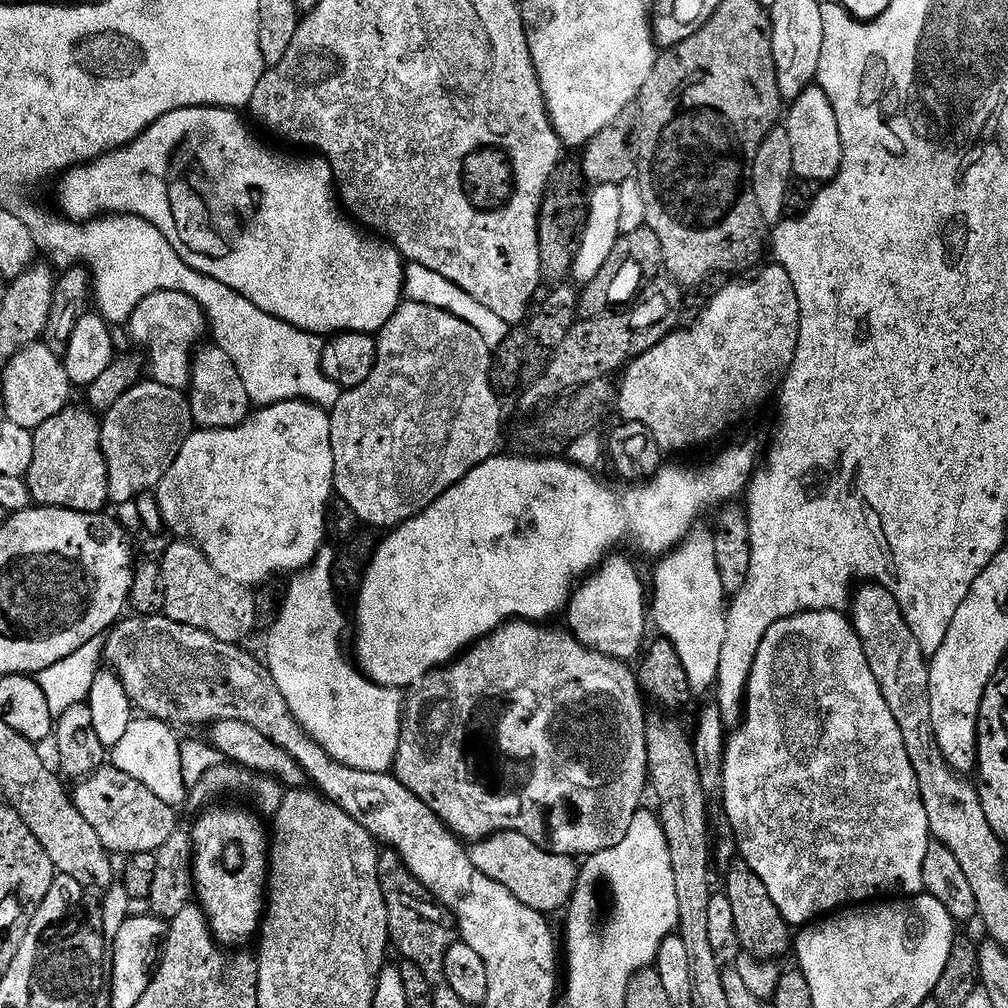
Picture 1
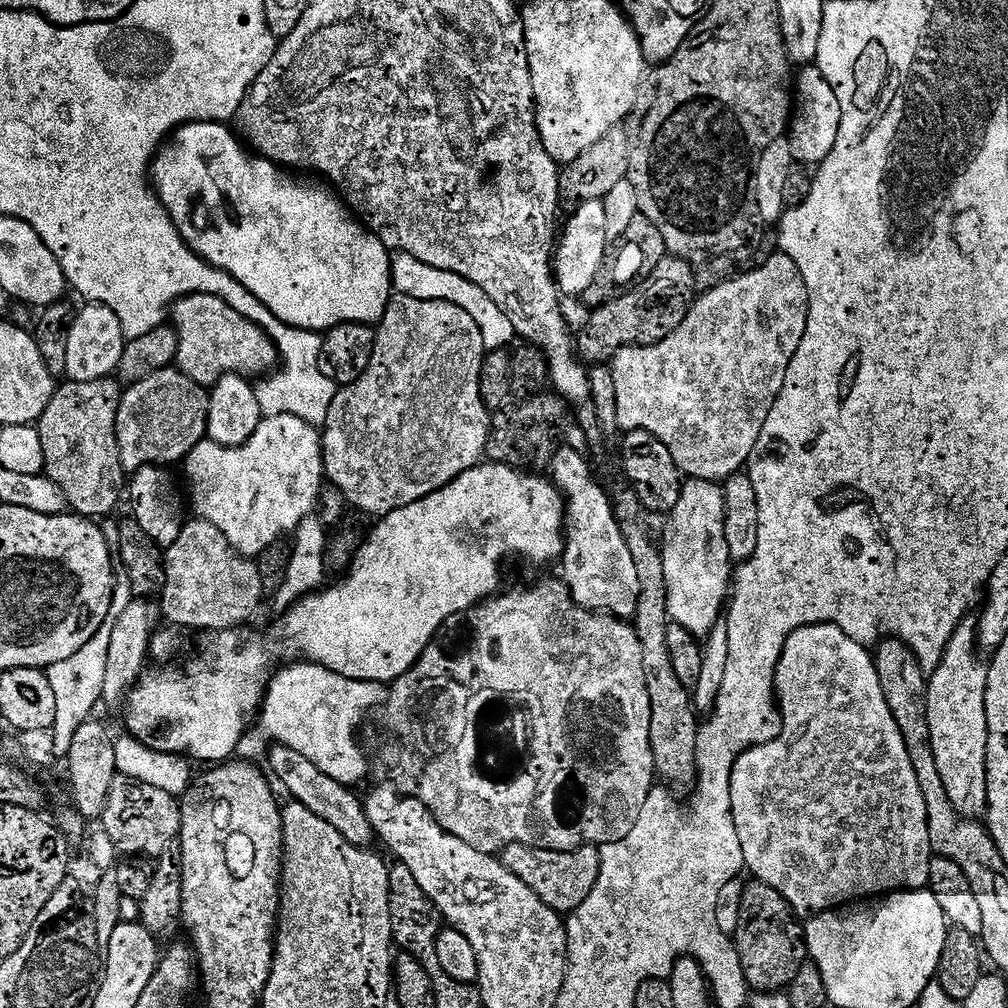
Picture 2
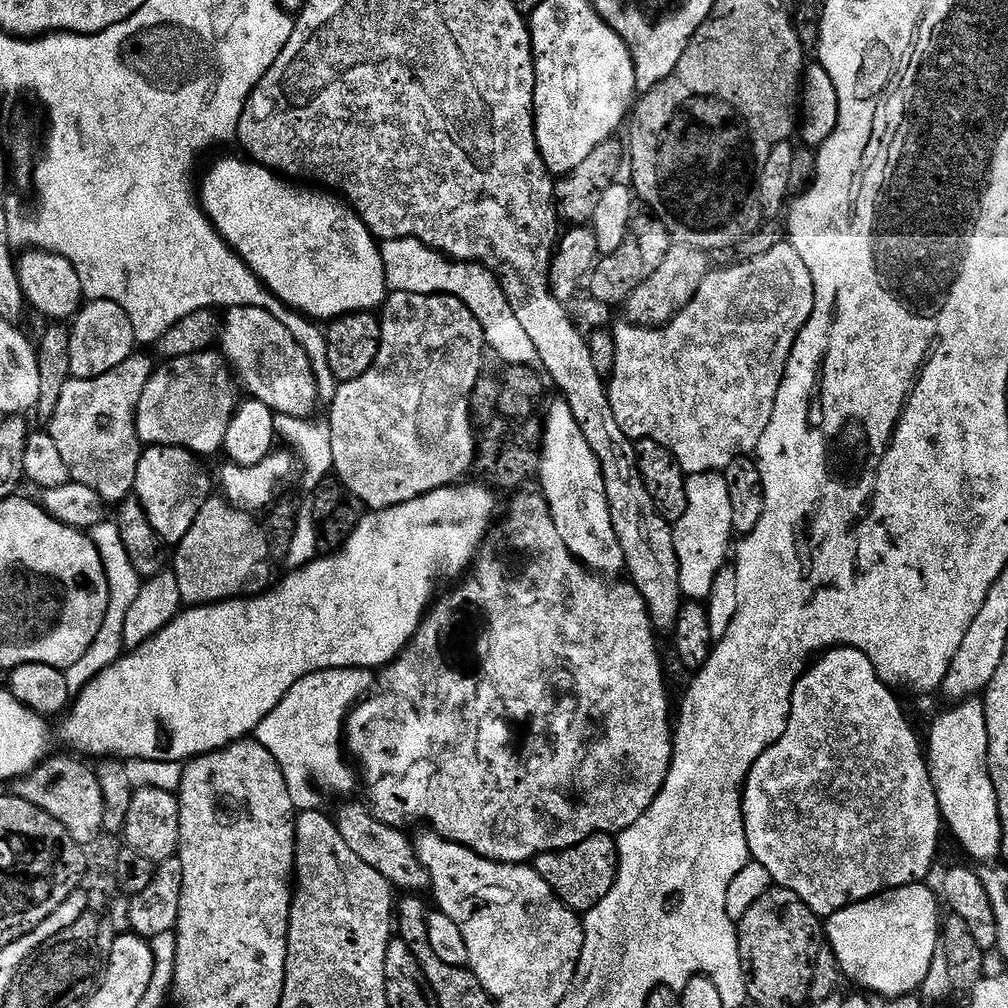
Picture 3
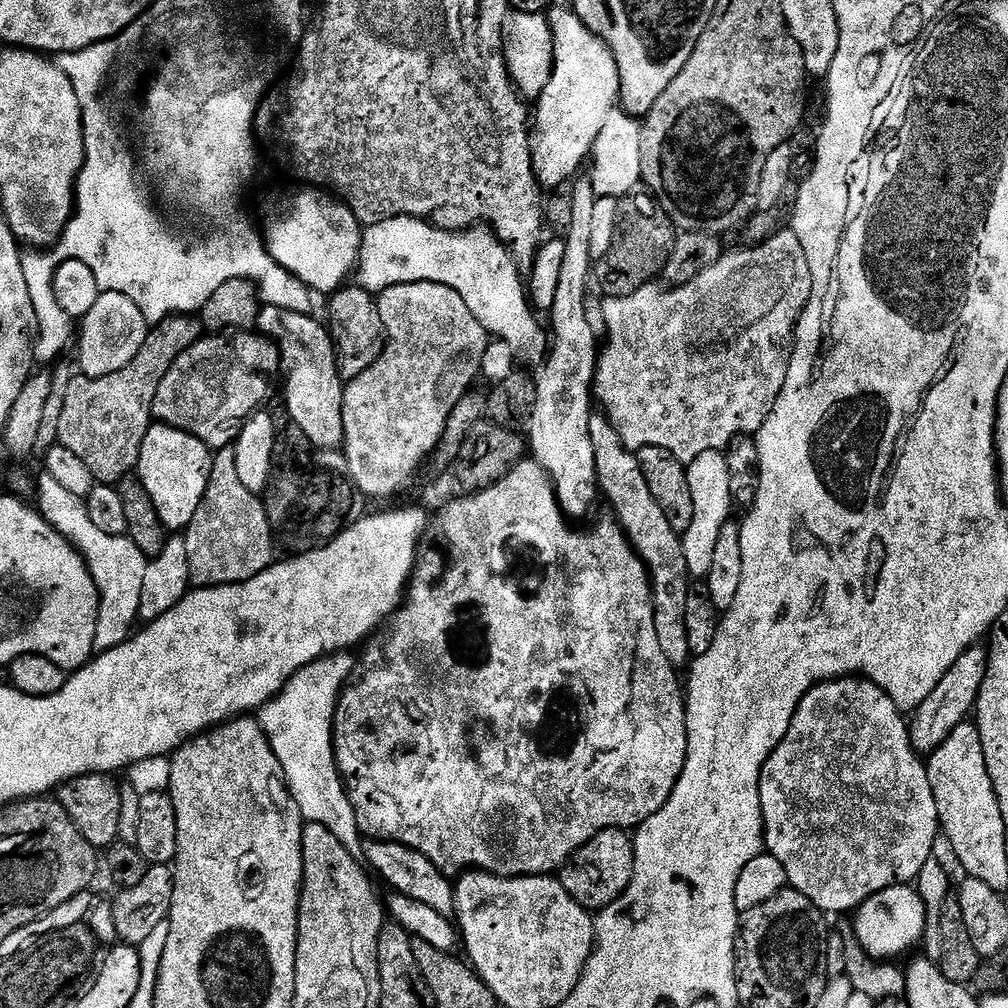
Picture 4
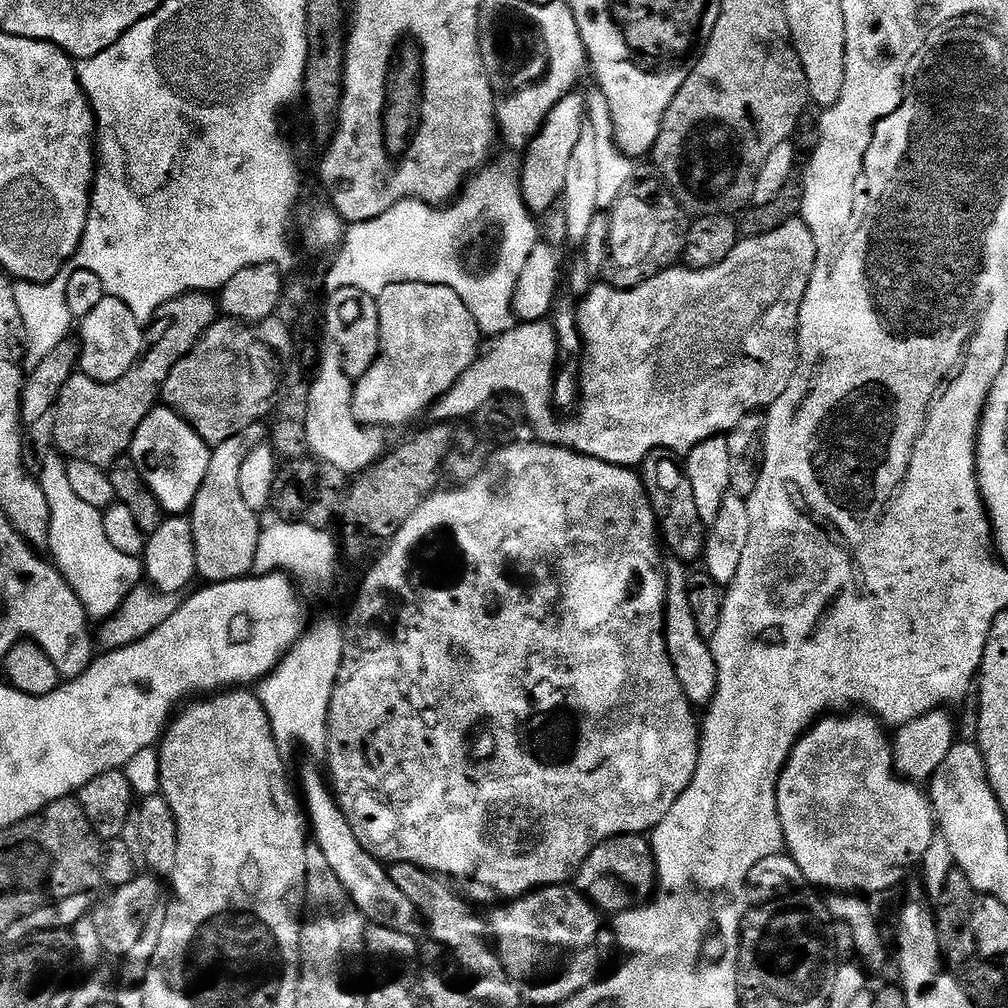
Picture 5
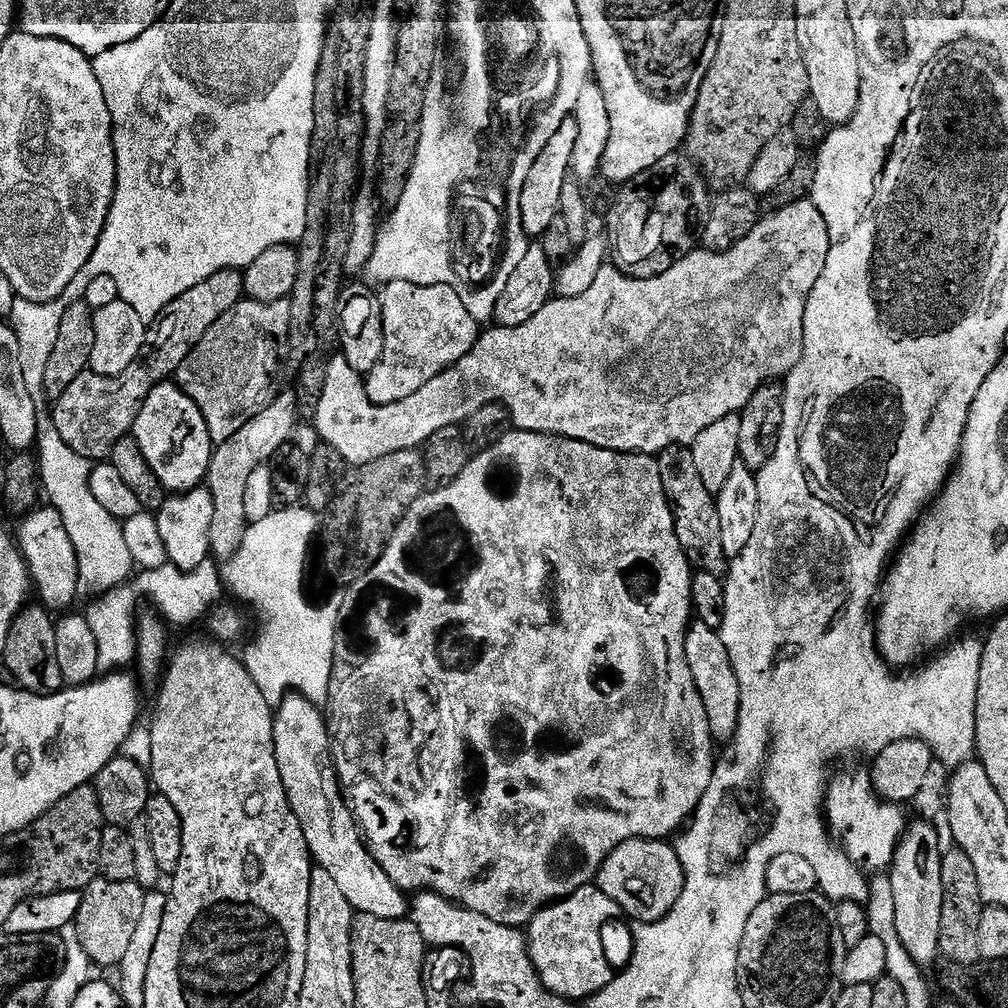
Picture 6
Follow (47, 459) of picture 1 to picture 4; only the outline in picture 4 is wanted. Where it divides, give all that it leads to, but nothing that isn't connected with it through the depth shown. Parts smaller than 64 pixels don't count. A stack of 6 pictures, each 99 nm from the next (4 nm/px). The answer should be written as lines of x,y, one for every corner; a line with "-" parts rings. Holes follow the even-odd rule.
188,314
171,316
149,331
146,342
142,342
142,350
138,350
130,366
122,366
122,370
102,378
73,375
59,419
58,444
86,462
86,470
90,470
93,481
116,486
136,472
142,438
146,438
154,423
154,394
158,394
158,386
162,386
162,378
166,378
170,366
174,366
178,354
194,346
201,336
199,319

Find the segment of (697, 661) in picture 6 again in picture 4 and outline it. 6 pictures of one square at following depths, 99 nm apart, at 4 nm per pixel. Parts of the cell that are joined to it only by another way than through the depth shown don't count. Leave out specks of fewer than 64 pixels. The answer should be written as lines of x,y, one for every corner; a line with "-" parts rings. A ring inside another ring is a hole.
594,414
590,418
590,442
594,446
594,458
596,459
596,483
599,491
612,503
615,519
624,530
625,536
632,544
633,550
640,555
640,561
648,567
648,575
652,578
652,604
654,606
654,626
658,630
658,642
662,646
662,654
674,666
687,665
692,651
690,642
686,636
686,598
690,591
690,577
686,566
686,554
681,533
675,532
662,514
662,506
654,498
652,488
644,477
644,467
640,465
639,455
633,449
628,448
614,430
614,426
603,414

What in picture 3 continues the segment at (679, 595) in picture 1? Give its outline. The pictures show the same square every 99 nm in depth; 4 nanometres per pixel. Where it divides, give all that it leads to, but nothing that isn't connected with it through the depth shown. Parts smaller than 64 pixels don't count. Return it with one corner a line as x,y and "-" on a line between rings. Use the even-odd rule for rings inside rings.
703,472
687,477
686,502
686,514
672,530
680,567
680,595
692,602
704,602
714,590
714,578
718,578
720,571
729,563
730,549
733,547
730,490
723,475
720,472

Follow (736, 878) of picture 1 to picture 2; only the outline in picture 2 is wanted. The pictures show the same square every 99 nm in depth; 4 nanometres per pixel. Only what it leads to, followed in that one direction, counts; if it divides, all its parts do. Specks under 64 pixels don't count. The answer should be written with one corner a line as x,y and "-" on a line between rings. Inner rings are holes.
759,882
744,885
741,920
734,935
734,943
744,977
753,993
783,992
791,988
800,965
805,963
808,956
804,924
784,901
782,894
778,894
778,890

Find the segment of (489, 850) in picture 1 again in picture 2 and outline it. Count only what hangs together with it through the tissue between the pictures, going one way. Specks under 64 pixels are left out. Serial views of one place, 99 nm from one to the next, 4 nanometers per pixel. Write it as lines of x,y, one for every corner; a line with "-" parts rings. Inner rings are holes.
515,844
505,848
502,853
504,865
507,866
546,906
561,914
571,914
576,911
586,898
590,898
590,890
598,882
600,873
600,848
596,846
585,846
575,848
572,852
555,852
545,848
535,848
525,844

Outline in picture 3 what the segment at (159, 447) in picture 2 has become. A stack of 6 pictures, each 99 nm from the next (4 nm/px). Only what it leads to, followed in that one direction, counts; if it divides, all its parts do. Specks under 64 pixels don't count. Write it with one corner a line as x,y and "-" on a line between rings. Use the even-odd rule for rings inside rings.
219,351
195,352
157,367
136,407
136,429
141,445
174,446
194,452
201,458
219,453
226,430
238,407
232,389
234,376

